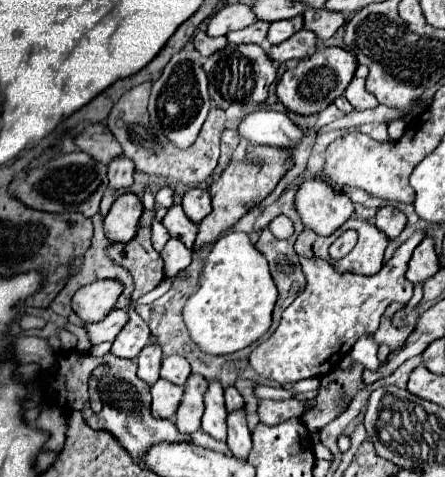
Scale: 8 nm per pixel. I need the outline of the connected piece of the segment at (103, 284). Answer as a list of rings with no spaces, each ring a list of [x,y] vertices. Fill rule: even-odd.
[[[117,279],[95,281],[81,287],[73,297],[73,311],[85,323],[97,323],[113,311],[119,295],[123,293],[123,283]]]

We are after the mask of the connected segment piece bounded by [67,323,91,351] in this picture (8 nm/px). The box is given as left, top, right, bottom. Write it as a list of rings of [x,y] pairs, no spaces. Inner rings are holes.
[[[67,325],[67,329],[71,331],[71,333],[75,333],[77,335],[77,351],[89,351],[89,347],[91,347],[91,339],[89,339],[89,333],[87,333],[87,329],[85,327],[77,327],[77,325]]]

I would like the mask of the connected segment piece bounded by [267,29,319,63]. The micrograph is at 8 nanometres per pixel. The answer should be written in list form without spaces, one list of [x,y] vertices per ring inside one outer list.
[[[303,29],[297,35],[293,35],[291,39],[287,39],[285,43],[271,45],[267,51],[269,51],[269,57],[273,61],[283,63],[283,61],[289,61],[289,59],[305,59],[305,57],[309,57],[315,51],[317,43],[319,43],[319,39],[311,31]]]

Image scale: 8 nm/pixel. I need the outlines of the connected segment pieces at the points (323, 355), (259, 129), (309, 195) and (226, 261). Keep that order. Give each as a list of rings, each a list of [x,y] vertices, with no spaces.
[[[415,231],[373,277],[339,273],[321,257],[301,257],[301,269],[307,279],[305,291],[285,309],[277,331],[255,347],[249,357],[251,367],[261,377],[277,381],[282,386],[287,381],[299,381],[337,369],[339,359],[351,351],[361,335],[373,335],[379,329],[379,319],[389,303],[405,303],[411,299],[413,285],[405,279],[405,271],[415,243],[421,239],[423,231]]]
[[[261,109],[261,111],[249,113],[241,121],[239,135],[243,143],[285,147],[285,151],[293,151],[301,143],[305,133],[285,113]]]
[[[307,179],[295,195],[297,213],[303,225],[317,235],[331,235],[353,213],[353,203],[347,193],[335,191],[323,179]]]
[[[231,231],[217,239],[205,267],[197,293],[191,295],[183,309],[183,317],[191,339],[201,351],[211,355],[227,355],[239,351],[271,329],[271,313],[277,301],[277,287],[271,279],[267,259],[255,249],[247,233]]]

